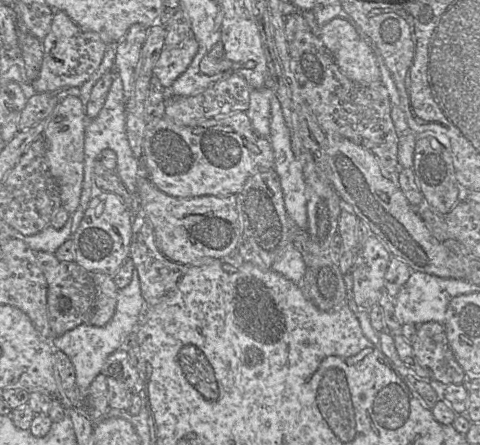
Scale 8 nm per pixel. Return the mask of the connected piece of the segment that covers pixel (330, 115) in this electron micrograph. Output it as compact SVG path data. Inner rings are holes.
M298 13L285 16L285 35L292 71L306 103L323 131L349 139L373 153L383 175L398 184L397 177L401 169L398 161L399 134L391 118L389 94L382 82L360 84L346 77L320 37L310 30L304 17Z

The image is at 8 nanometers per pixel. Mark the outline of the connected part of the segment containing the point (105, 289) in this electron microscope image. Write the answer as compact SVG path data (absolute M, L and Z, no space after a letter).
M91 272L91 276L96 289L96 297L89 324L104 326L115 312L119 289L115 285L113 277L105 273Z

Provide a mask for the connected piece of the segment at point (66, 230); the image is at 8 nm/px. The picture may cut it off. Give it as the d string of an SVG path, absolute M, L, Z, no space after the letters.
M71 218L66 224L55 229L52 226L45 227L41 232L35 235L23 235L12 228L10 237L25 242L34 252L43 251L47 253L55 253L56 250L72 236Z

